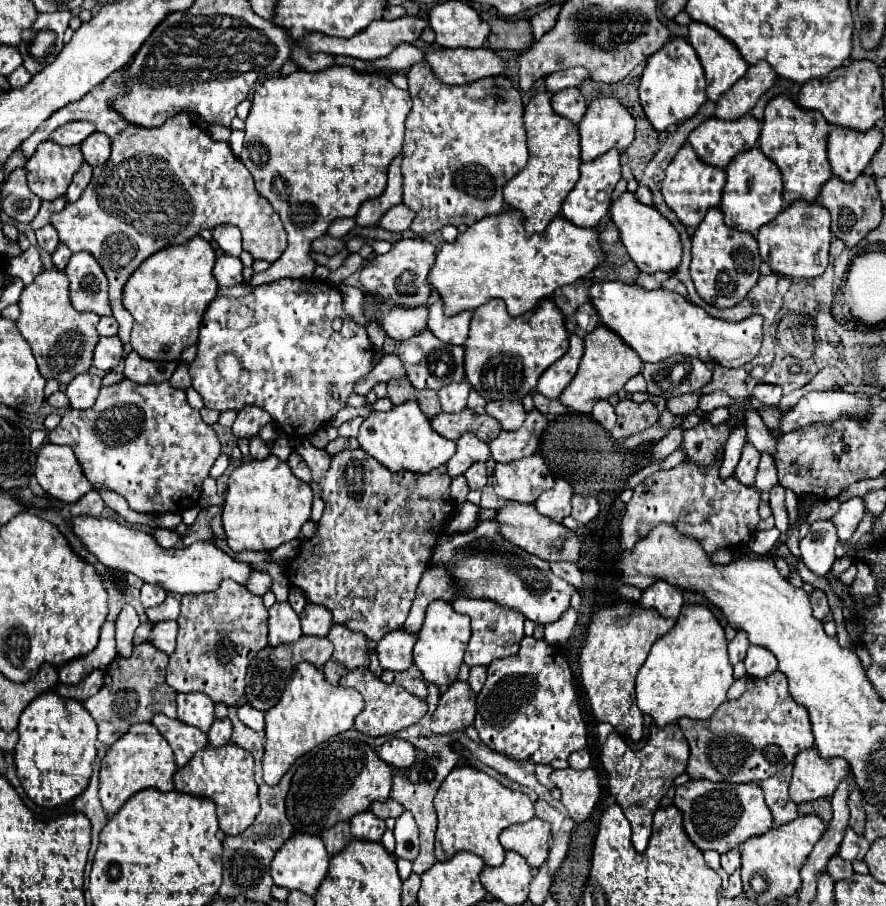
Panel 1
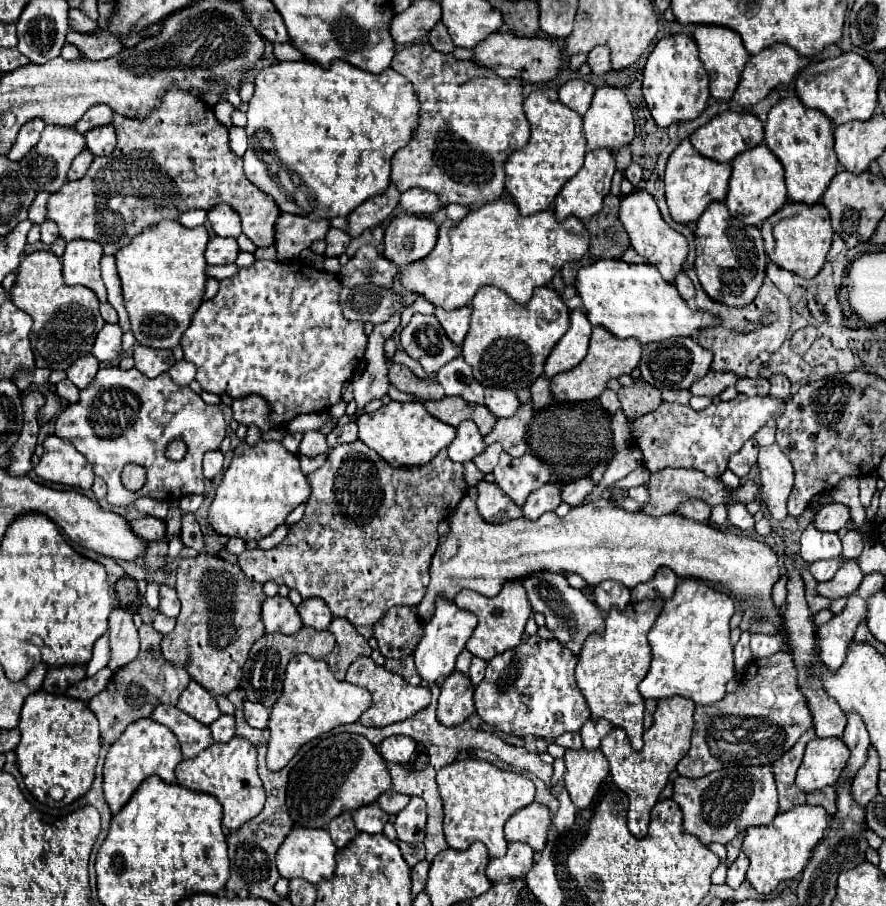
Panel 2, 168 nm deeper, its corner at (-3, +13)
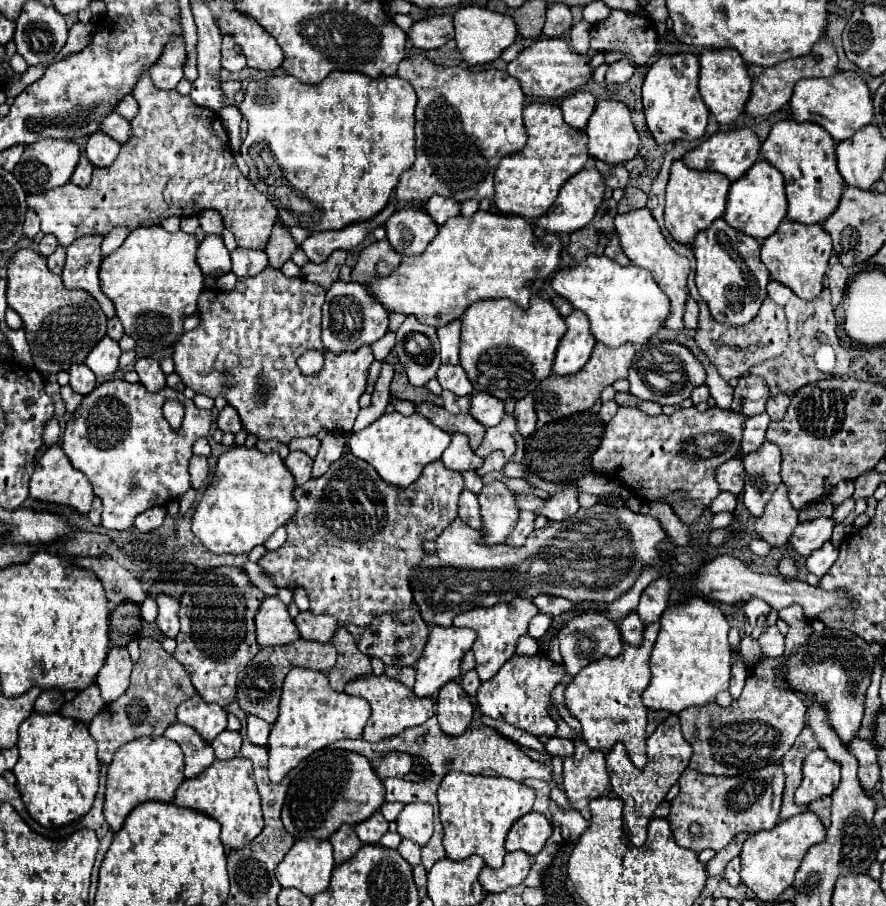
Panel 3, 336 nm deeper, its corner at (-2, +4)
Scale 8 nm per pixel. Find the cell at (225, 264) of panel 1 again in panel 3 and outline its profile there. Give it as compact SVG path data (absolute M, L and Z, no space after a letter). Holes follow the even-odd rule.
M206 235L198 247L198 265L204 275L220 277L230 271L230 251L226 249L220 235Z

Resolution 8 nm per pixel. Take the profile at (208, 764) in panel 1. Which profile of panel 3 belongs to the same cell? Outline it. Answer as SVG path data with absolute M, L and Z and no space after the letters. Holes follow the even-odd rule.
M236 757L228 761L216 759L198 777L184 779L176 789L174 803L178 807L190 807L216 819L222 825L222 843L232 849L240 849L246 843L250 843L264 827L260 811L260 795L252 775L252 761L246 757Z

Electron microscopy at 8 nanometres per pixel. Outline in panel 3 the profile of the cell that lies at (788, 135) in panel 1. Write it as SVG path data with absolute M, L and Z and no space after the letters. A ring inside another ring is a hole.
M784 119L772 125L766 141L762 143L762 153L784 177L788 197L786 219L800 223L824 223L824 219L828 219L828 215L838 207L844 181L838 175L834 147L834 139L816 123Z

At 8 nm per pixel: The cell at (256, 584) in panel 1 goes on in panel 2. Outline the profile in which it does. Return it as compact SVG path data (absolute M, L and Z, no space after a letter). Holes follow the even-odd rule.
M355 440L353 444L341 444L335 446L333 450L329 450L327 462L315 470L313 474L309 474L309 486L311 486L311 496L305 502L305 516L289 528L285 540L281 544L277 544L271 550L245 550L239 556L239 566L241 570L255 582L267 582L273 580L277 584L285 584L289 588L295 588L303 598L321 598L333 616L341 616L347 618L353 626L373 626L375 622L379 622L379 618L393 606L417 606L421 602L421 598L425 596L427 584L429 584L429 564L431 564L431 556L439 544L439 534L437 534L437 524L441 520L445 520L455 506L459 504L459 500L467 494L467 482L463 476L463 464L451 462L447 456L447 450L441 450L441 454L437 454L437 458L433 458L429 464L423 466L411 466L409 468L391 468L379 454L375 454L375 450L371 450L369 446L365 446L361 440Z

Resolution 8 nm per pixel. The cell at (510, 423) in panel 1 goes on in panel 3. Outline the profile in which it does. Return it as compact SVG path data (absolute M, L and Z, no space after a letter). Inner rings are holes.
M476 393L472 397L472 417L476 421L480 421L484 427L494 427L502 421L504 417L504 401L492 397L492 395L484 395L484 393Z

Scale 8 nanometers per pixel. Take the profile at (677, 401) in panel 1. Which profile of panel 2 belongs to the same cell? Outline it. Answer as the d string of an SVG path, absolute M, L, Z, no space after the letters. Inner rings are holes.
M709 372L705 374L705 378L693 382L693 386L689 388L693 396L719 396L725 388L735 386L737 384L737 376L729 374L729 372Z

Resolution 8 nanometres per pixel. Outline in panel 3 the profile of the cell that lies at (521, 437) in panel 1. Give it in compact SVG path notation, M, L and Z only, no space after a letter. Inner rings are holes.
M504 415L500 425L486 429L486 437L484 437L482 445L476 449L476 455L486 457L498 449L504 453L506 461L520 463L524 457L524 439L518 433L514 415Z

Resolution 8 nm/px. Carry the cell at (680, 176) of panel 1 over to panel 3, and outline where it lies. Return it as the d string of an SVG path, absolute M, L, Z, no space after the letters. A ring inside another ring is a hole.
M682 159L672 163L670 169L670 181L666 187L666 209L664 209L664 227L672 235L674 241L690 245L696 237L696 233L704 231L712 225L714 219L724 215L726 195L728 195L730 179L712 171L698 171L686 167Z

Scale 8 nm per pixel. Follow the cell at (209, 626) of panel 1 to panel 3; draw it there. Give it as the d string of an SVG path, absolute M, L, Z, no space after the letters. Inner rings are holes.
M232 569L232 581L214 585L214 583L186 583L186 591L180 597L180 623L182 629L176 635L176 651L174 659L190 673L192 685L200 693L200 697L208 703L218 703L226 707L236 699L236 679L238 673L248 665L248 661L256 655L260 645L254 635L254 615L264 601L264 593L250 581L248 573L242 569Z

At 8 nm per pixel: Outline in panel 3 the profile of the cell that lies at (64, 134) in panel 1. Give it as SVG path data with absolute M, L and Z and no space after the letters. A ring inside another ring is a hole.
M110 113L102 119L102 125L100 125L100 131L110 135L112 139L124 143L124 139L128 139L130 135L130 127L128 127L128 121L116 113Z

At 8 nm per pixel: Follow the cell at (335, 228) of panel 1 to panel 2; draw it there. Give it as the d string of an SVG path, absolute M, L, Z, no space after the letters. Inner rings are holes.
M281 214L275 226L275 248L279 260L297 260L303 248L309 248L313 240L325 238L329 220L309 220L295 214Z

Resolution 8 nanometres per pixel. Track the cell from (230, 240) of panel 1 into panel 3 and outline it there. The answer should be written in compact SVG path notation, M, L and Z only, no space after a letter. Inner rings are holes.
M207 209L198 215L201 228L208 235L222 235L224 231L224 219L218 211Z

